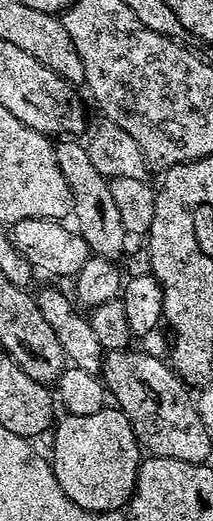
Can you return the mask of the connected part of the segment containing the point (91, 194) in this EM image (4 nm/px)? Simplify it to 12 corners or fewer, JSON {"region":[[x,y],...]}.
{"region":[[83,142],[55,144],[71,218],[92,255],[119,260],[126,232]]}

